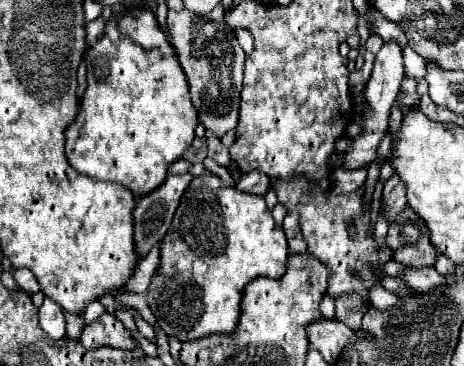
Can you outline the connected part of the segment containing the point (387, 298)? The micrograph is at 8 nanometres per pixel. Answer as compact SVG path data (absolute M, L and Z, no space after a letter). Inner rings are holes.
M376 285L374 289L370 289L370 303L372 303L372 307L376 307L380 311L388 311L392 307L400 307L400 301L396 299L396 295L386 291L382 285Z

